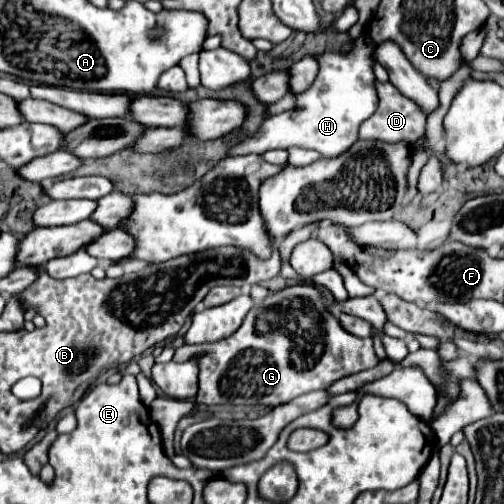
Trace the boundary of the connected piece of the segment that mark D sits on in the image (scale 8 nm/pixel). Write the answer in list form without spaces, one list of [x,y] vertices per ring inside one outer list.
[[[376,82],[376,90],[378,90],[380,104],[378,104],[376,114],[360,126],[360,140],[388,142],[388,144],[396,144],[396,142],[414,144],[416,140],[420,140],[426,132],[428,114],[414,100],[400,94],[400,90],[396,90],[396,86],[392,86],[390,82]]]

